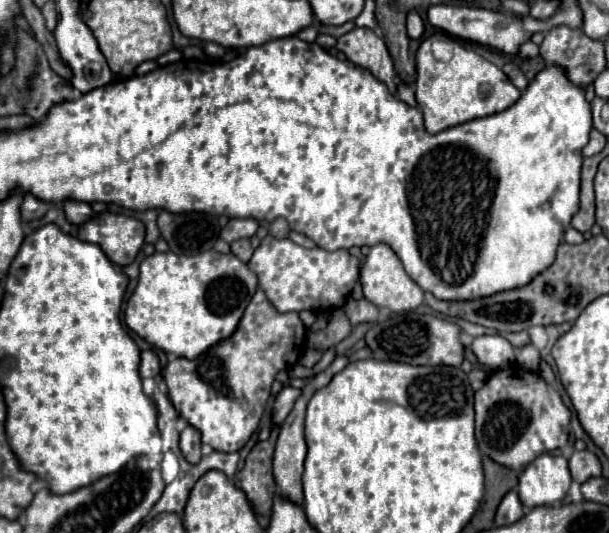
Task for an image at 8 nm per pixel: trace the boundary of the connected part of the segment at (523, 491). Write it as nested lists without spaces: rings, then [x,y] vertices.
[[[541,454],[519,476],[519,498],[525,506],[551,506],[567,494],[571,486],[571,474],[567,458]]]

